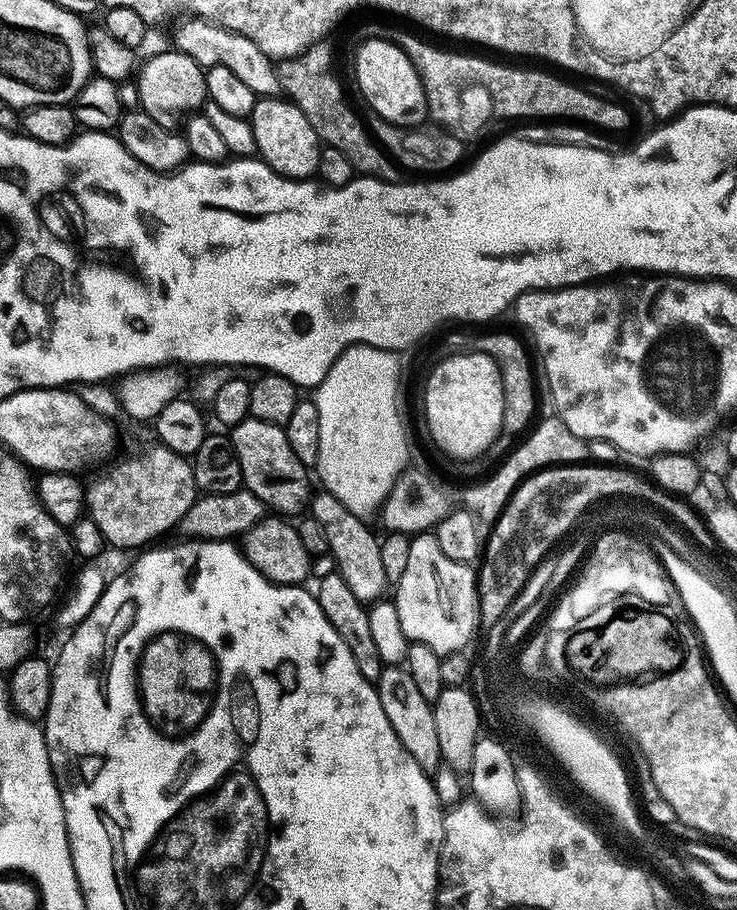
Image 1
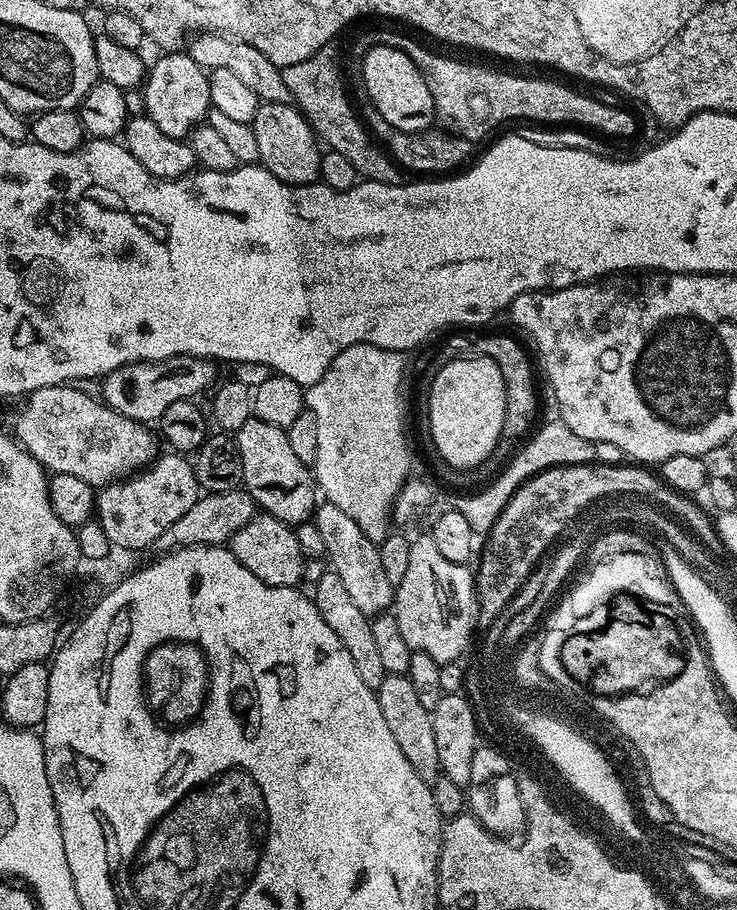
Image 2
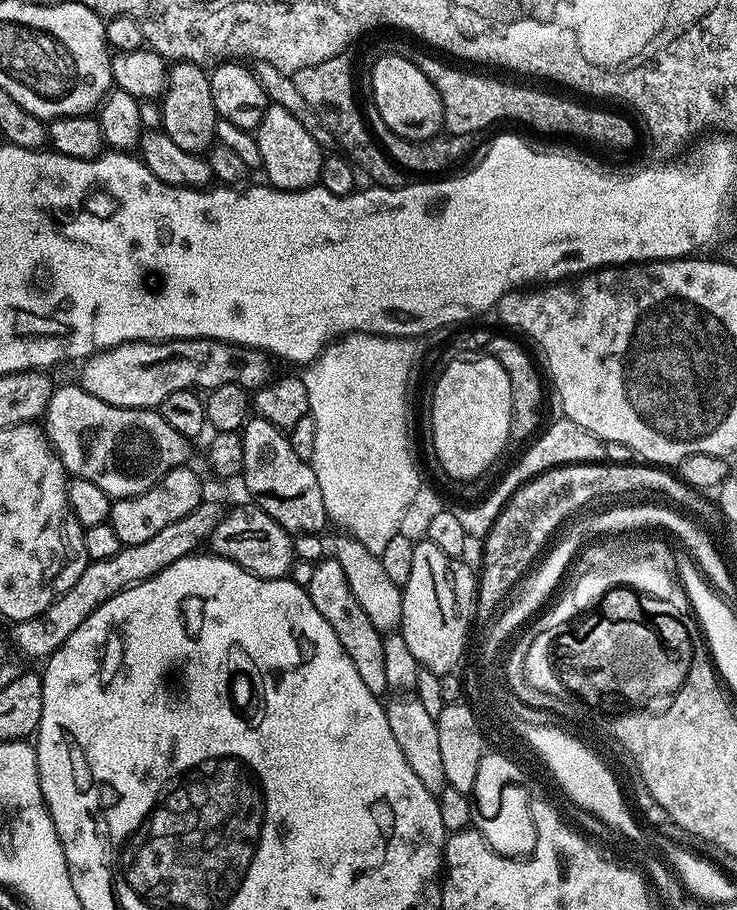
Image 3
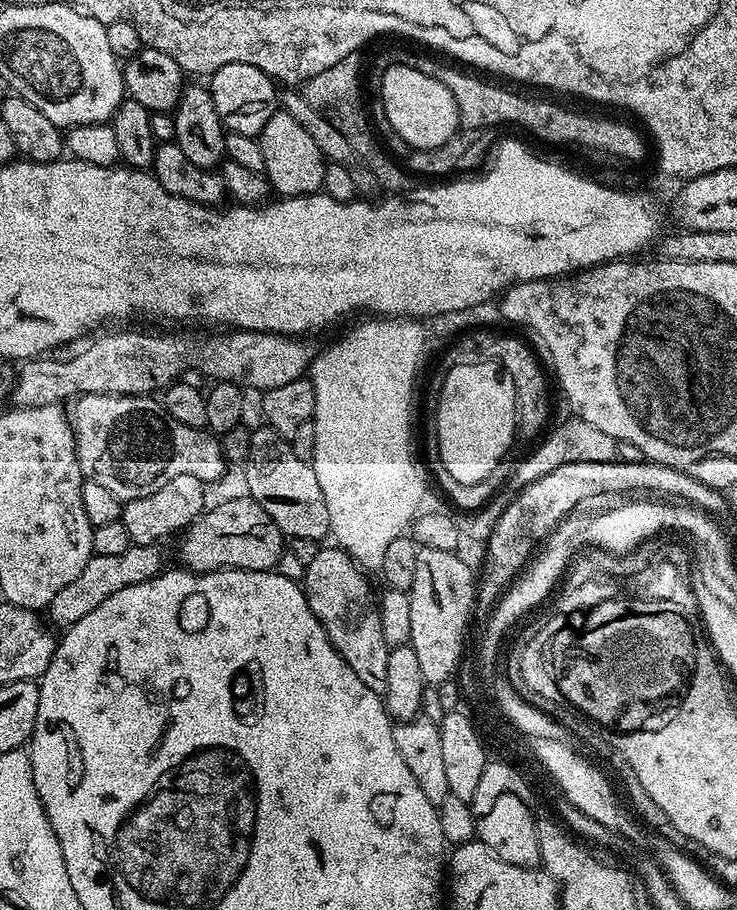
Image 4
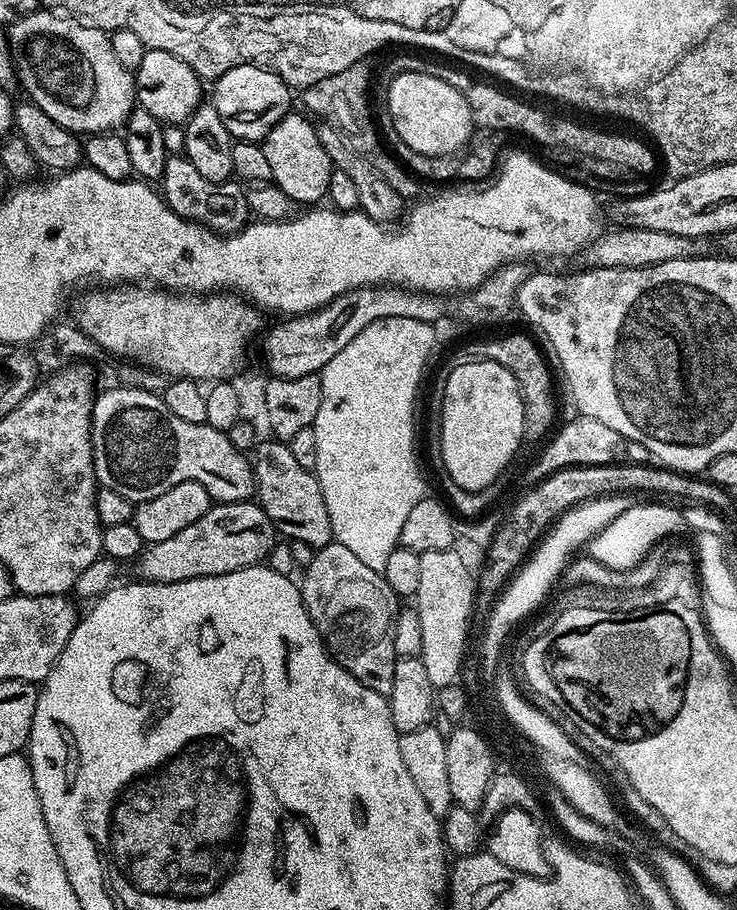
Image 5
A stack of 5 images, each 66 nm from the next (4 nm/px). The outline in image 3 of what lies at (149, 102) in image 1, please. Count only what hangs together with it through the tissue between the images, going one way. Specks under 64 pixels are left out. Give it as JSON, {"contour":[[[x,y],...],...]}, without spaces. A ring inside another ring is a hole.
{"contour":[[[176,62],[168,69],[168,86],[164,89],[162,99],[159,101],[160,117],[162,118],[162,130],[181,150],[207,153],[216,140],[216,107],[214,106],[214,94],[210,90],[208,81],[209,73],[201,65]]]}

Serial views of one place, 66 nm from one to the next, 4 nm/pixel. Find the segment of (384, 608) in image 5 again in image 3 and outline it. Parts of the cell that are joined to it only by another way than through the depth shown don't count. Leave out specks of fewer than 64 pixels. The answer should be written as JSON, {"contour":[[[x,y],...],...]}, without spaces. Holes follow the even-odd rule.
{"contour":[[[335,558],[319,561],[313,576],[310,577],[306,591],[310,602],[314,602],[314,610],[318,610],[318,614],[322,614],[322,618],[330,622],[330,630],[338,634],[338,642],[342,642],[342,650],[350,654],[350,662],[354,662],[354,670],[358,670],[362,683],[370,689],[370,694],[383,697],[389,691],[386,670],[382,667],[384,636],[375,628],[374,623],[370,622],[366,611],[362,610],[358,599],[351,593],[346,574],[343,573],[339,562]]]}

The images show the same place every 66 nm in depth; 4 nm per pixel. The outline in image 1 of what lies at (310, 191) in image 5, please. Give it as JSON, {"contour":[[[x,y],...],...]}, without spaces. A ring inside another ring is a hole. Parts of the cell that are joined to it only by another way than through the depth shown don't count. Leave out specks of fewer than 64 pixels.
{"contour":[[[265,96],[257,99],[250,119],[259,159],[269,164],[279,176],[288,176],[291,180],[316,176],[322,141],[296,104],[280,96]]]}

